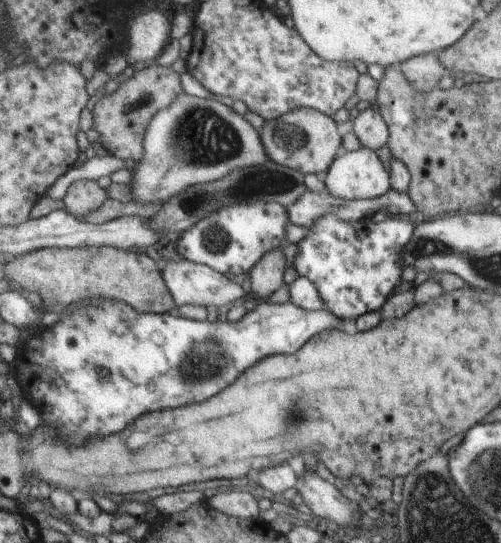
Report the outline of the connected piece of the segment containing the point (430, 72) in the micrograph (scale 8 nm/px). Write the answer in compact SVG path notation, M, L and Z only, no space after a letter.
M434 53L420 54L410 58L398 64L396 69L412 88L420 91L428 91L437 87L438 80L446 74Z

